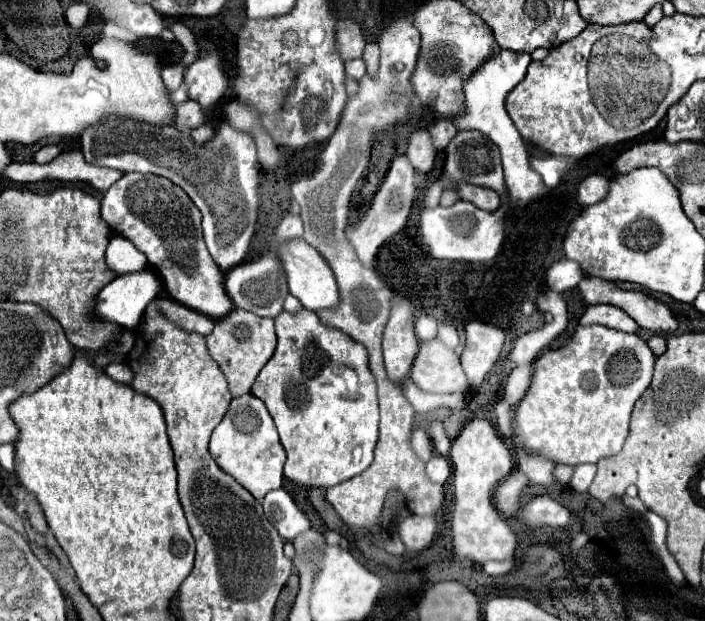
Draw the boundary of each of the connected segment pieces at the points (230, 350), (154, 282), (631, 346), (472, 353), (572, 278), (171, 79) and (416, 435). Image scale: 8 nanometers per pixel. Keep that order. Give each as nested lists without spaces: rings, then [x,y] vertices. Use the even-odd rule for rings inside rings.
[[[232,309],[226,317],[216,321],[214,331],[206,335],[206,345],[208,345],[210,357],[220,365],[222,373],[226,375],[232,397],[240,397],[250,391],[260,369],[274,355],[274,349],[276,349],[274,321],[268,317],[258,317],[244,309]]]
[[[150,269],[118,275],[100,291],[96,299],[96,317],[118,323],[124,329],[134,329],[142,321],[146,305],[158,297],[160,289],[160,277]]]
[[[580,325],[566,347],[546,351],[536,359],[532,385],[516,407],[512,443],[532,455],[572,467],[616,455],[628,435],[634,403],[652,381],[654,363],[656,355],[638,333]]]
[[[470,321],[466,325],[466,345],[462,353],[462,369],[470,385],[478,387],[500,357],[504,331],[500,327]]]
[[[560,259],[556,261],[556,265],[552,265],[552,269],[548,271],[546,275],[546,281],[548,281],[548,287],[552,291],[566,291],[566,289],[572,289],[580,283],[580,279],[584,277],[582,269],[578,263],[570,261],[570,259]]]
[[[182,65],[162,67],[160,75],[162,75],[162,81],[164,81],[164,87],[168,91],[176,91],[182,85],[182,73],[184,73],[184,67]]]
[[[414,429],[410,435],[410,445],[420,461],[428,461],[432,457],[432,443],[424,429]]]

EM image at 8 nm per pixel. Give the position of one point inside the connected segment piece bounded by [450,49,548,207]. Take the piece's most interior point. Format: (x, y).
(485, 91)

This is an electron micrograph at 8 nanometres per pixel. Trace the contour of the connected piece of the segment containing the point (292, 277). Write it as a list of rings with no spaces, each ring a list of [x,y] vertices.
[[[302,239],[286,241],[278,249],[280,249],[278,257],[280,257],[280,261],[282,261],[284,269],[286,269],[290,293],[310,311],[336,309],[338,303],[340,303],[340,293],[338,293],[338,285],[336,285],[336,277],[334,277],[330,265],[326,263],[326,259],[312,245],[308,245]]]

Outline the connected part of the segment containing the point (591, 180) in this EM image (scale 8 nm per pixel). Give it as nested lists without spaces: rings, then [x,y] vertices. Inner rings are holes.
[[[588,175],[578,185],[576,201],[582,207],[588,207],[598,203],[606,193],[608,193],[608,179],[604,175]]]

